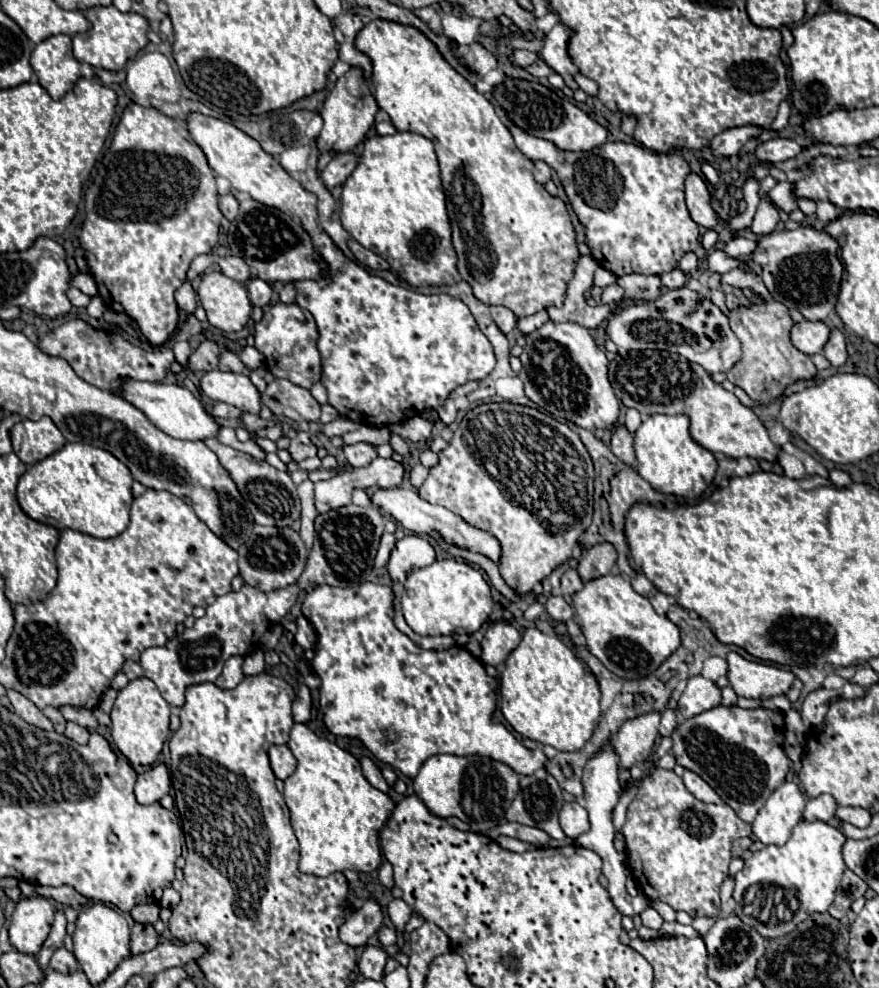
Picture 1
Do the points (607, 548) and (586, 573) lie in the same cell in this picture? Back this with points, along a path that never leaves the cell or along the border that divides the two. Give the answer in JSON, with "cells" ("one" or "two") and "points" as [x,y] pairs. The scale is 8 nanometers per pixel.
{"cells":"one","points":[[586,565]]}

